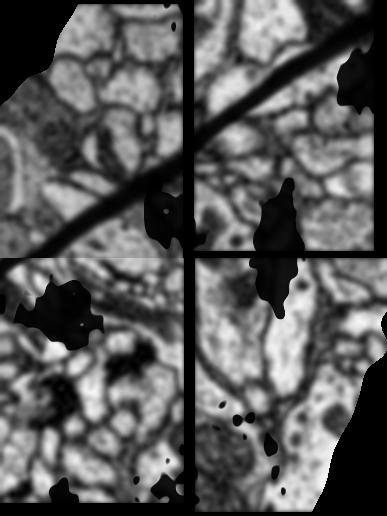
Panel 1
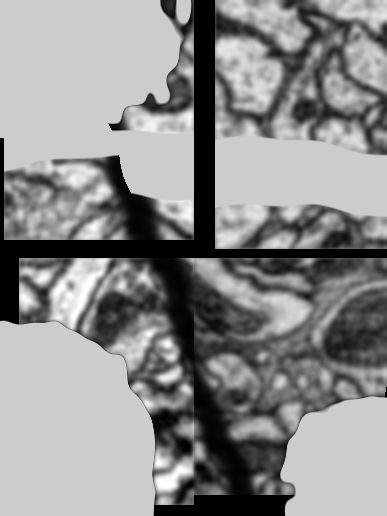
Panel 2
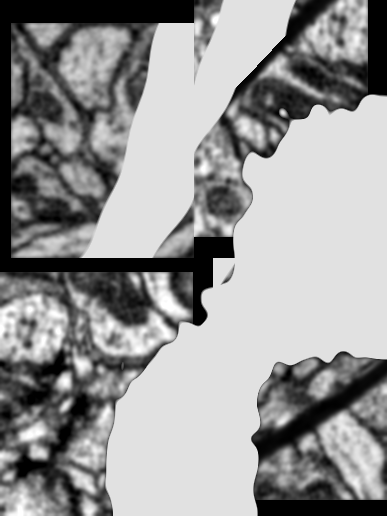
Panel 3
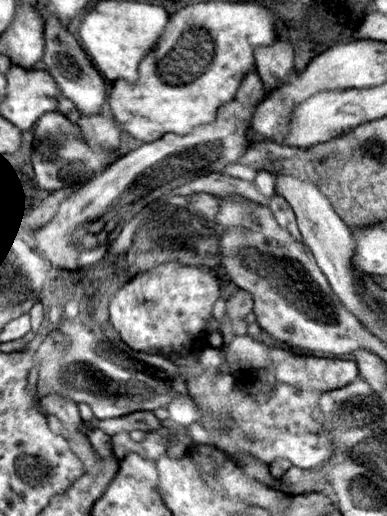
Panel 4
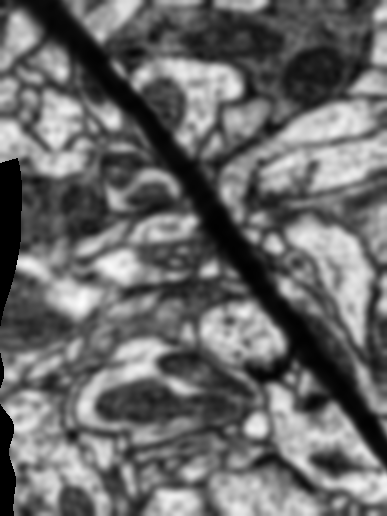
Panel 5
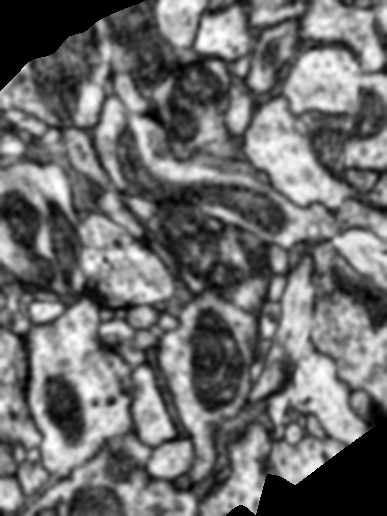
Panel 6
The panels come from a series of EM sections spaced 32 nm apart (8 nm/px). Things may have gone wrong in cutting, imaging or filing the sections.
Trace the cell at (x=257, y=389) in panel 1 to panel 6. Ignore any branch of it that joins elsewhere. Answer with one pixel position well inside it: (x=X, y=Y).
(x=169, y=461)

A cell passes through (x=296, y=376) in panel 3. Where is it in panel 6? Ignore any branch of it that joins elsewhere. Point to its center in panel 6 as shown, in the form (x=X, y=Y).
(x=364, y=183)

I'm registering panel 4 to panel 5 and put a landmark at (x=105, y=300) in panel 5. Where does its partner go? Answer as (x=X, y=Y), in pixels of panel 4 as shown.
(x=46, y=274)

